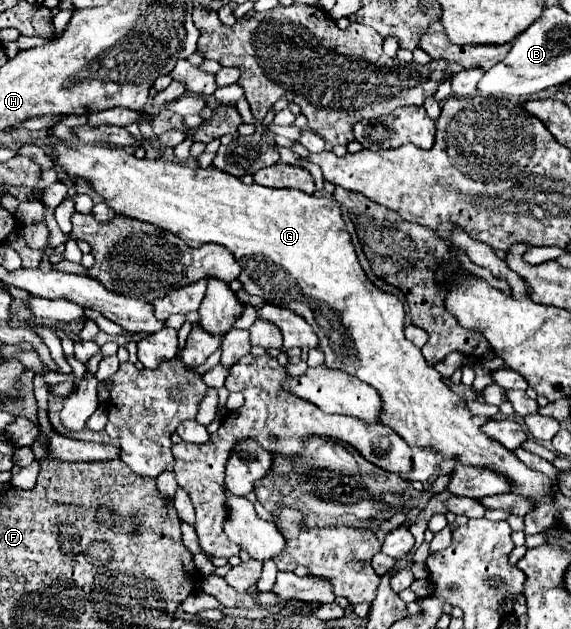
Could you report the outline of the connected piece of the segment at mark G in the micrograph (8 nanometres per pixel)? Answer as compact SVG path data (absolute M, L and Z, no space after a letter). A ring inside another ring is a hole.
M58 142L58 144L56 144L56 156L58 156L58 164L66 170L68 176L78 176L78 178L82 176L82 178L86 178L86 180L102 194L102 198L108 202L108 206L110 206L116 214L126 214L126 216L130 216L130 218L138 218L138 220L142 220L142 222L154 224L154 226L158 226L158 228L164 228L164 230L168 230L168 232L180 236L180 238L182 238L188 246L192 246L192 248L202 246L202 244L206 244L206 242L216 242L216 244L222 244L224 248L228 248L228 250L234 254L234 258L236 258L236 262L240 264L240 268L242 268L242 274L238 276L238 280L242 282L242 286L246 288L246 292L248 292L248 294L254 294L254 296L260 296L260 298L262 298L264 302L268 302L268 304L282 306L282 308L290 308L292 312L296 312L298 316L302 316L302 318L314 328L314 332L316 332L318 338L320 338L320 350L322 350L324 356L326 356L326 366L332 368L332 370L344 370L344 372L348 372L350 376L356 376L356 378L360 378L362 382L366 382L366 384L370 384L372 388L376 388L376 390L380 392L380 396L382 396L382 406L384 406L384 410L382 410L382 420L384 420L384 424L388 424L392 430L396 430L410 446L432 446L432 448L436 448L442 456L458 456L462 464L492 468L492 470L504 474L506 478L510 478L512 484L514 484L514 486L512 486L512 492L514 492L514 494L522 494L524 498L534 500L534 506L540 506L540 504L544 504L544 502L548 502L548 500L552 498L552 482L550 482L546 476L542 476L540 472L534 472L534 470L526 468L510 450L506 450L504 446L498 446L496 440L488 438L488 436L480 430L480 426L482 426L486 420L484 420L482 416L474 416L474 414L466 408L466 402L464 402L458 394L454 394L454 392L444 384L442 376L440 376L432 366L426 364L426 360L424 360L420 348L416 348L412 342L406 340L406 336L404 336L406 312L404 312L402 300L400 300L398 296L390 294L390 292L380 290L378 286L374 286L374 284L368 280L366 272L362 270L362 266L360 266L360 262L358 262L358 254L356 254L356 250L354 250L352 238L350 238L350 234L348 234L348 230L346 230L346 224L344 224L344 220L342 220L342 210L340 210L338 206L320 206L320 204L316 202L316 196L304 194L304 192L300 192L300 190L288 190L288 188L278 190L278 188L266 188L266 186L260 186L260 184L244 184L244 182L240 182L238 178L226 174L224 170L214 170L214 168L206 168L206 170L204 170L204 168L188 168L188 166L182 166L182 164L176 164L176 162L166 162L166 160L160 160L160 158L154 158L154 160L150 160L150 158L136 158L132 152L126 152L126 150L122 150L122 148L104 148L104 146L88 146L88 144Z

